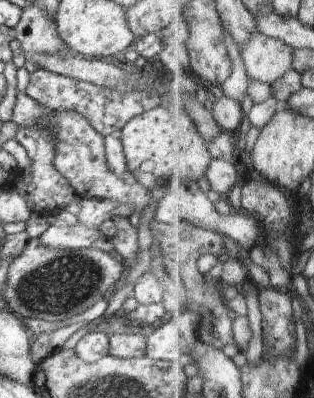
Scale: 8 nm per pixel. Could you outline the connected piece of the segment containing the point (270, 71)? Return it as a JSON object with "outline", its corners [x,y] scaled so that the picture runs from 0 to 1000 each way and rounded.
{"outline":[[[828,80],[790,113],[780,143],[809,201],[876,211],[936,176],[943,126],[898,95]]]}

